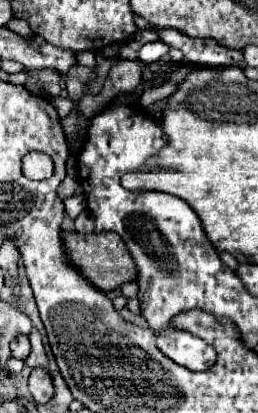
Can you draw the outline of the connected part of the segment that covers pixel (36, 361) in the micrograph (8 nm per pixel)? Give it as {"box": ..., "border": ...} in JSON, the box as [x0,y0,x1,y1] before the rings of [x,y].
{"box":[25,328,47,368],"border":[[[33,328],[29,334],[29,340],[31,340],[31,354],[27,356],[25,366],[29,366],[29,368],[47,366],[47,356],[45,356],[45,350],[43,350],[42,336],[36,328]]]}

